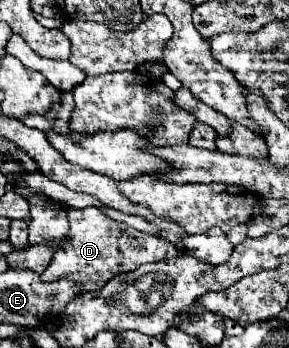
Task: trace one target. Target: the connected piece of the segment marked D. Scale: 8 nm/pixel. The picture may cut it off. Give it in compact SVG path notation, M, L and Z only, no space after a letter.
M70 208L68 220L70 220L70 232L66 236L68 240L64 240L62 248L54 254L50 266L40 276L44 282L54 282L62 278L72 280L78 284L76 292L80 294L102 288L102 284L112 280L116 274L130 272L142 264L178 256L178 250L168 240L142 234L128 224L108 218L98 208L82 208L82 210Z

